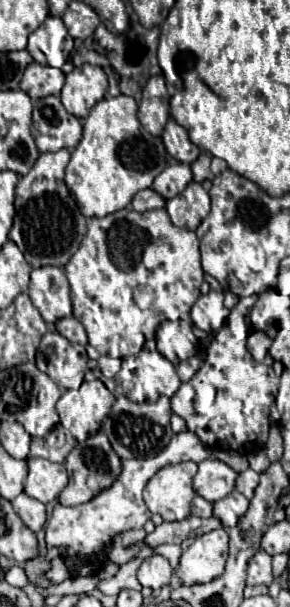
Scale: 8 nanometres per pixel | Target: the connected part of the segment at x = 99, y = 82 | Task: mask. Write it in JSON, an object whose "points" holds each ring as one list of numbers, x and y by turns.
{"points":[[82,64,66,76,66,84,62,88,62,104,70,114,84,120,90,108,104,98,106,90,108,80,104,70,100,66]]}

